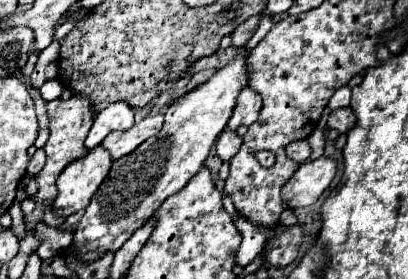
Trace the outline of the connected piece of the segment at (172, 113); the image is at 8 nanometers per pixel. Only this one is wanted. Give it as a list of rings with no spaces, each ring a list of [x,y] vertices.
[[[248,51],[238,53],[220,67],[206,83],[176,99],[164,113],[164,127],[152,139],[146,139],[136,151],[116,159],[108,177],[94,193],[84,217],[74,231],[74,249],[84,261],[98,259],[106,251],[116,251],[140,229],[164,199],[180,191],[204,165],[214,141],[224,131],[238,93],[248,87]]]

